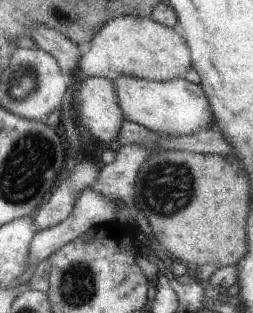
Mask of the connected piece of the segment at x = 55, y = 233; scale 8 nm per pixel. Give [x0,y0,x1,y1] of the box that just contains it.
[26,188,120,267]

